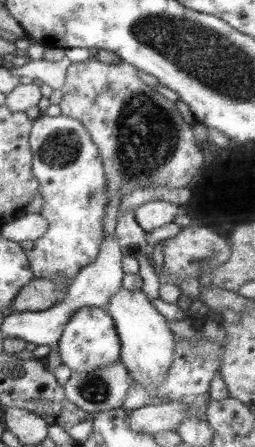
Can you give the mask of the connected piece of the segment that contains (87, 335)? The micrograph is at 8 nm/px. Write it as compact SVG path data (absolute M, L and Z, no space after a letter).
M96 306L78 308L69 317L57 346L62 363L66 364L72 372L92 372L121 360L121 344L115 323L106 310Z

